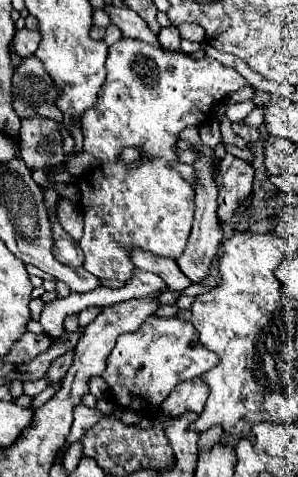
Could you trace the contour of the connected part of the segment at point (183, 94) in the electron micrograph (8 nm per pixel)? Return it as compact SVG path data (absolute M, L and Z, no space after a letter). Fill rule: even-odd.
M122 38L122 40L118 40L116 44L112 44L112 46L108 48L106 72L108 72L108 74L106 74L106 82L102 84L102 88L100 88L100 92L98 92L98 104L92 106L92 108L88 108L88 110L82 114L82 124L80 124L80 126L82 126L82 134L84 134L82 150L88 152L88 154L92 154L92 156L100 162L100 166L96 166L96 168L92 168L90 172L86 172L86 174L78 180L78 184L76 184L78 190L80 190L80 206L82 206L82 210L84 210L84 214L82 214L82 216L84 216L84 234L82 234L82 240L80 240L80 248L82 248L84 256L86 256L84 268L86 268L90 274L94 274L94 276L100 278L100 280L104 280L104 278L116 278L116 280L126 282L126 280L134 274L134 270L136 270L136 266L134 266L132 260L130 260L130 252L132 252L134 248L142 248L142 250L146 250L146 252L152 252L152 254L164 256L164 258L172 258L172 260L176 260L176 258L182 256L192 228L194 188L192 188L192 186L180 176L180 172L174 168L174 164L178 162L178 154L176 154L176 152L178 152L178 146L176 146L176 144L178 144L178 140L180 140L180 132L182 132L184 128L204 124L204 120L206 120L208 116L212 116L209 110L214 108L214 104L218 104L218 98L220 98L220 102L226 100L232 92L242 90L248 82L246 82L234 68L222 66L218 60L214 60L214 58L210 58L210 56L204 56L202 60L194 60L192 56L186 56L186 54L182 54L182 52L180 52L180 54L170 54L170 52L164 52L164 50L160 50L160 48L154 48L154 46L144 44L144 42L138 42L138 40L130 40L130 38ZM128 146L140 150L140 160L144 160L144 162L142 162L138 168L128 168L128 164L124 164L122 158L120 158L120 152L122 152L124 148L128 148Z

